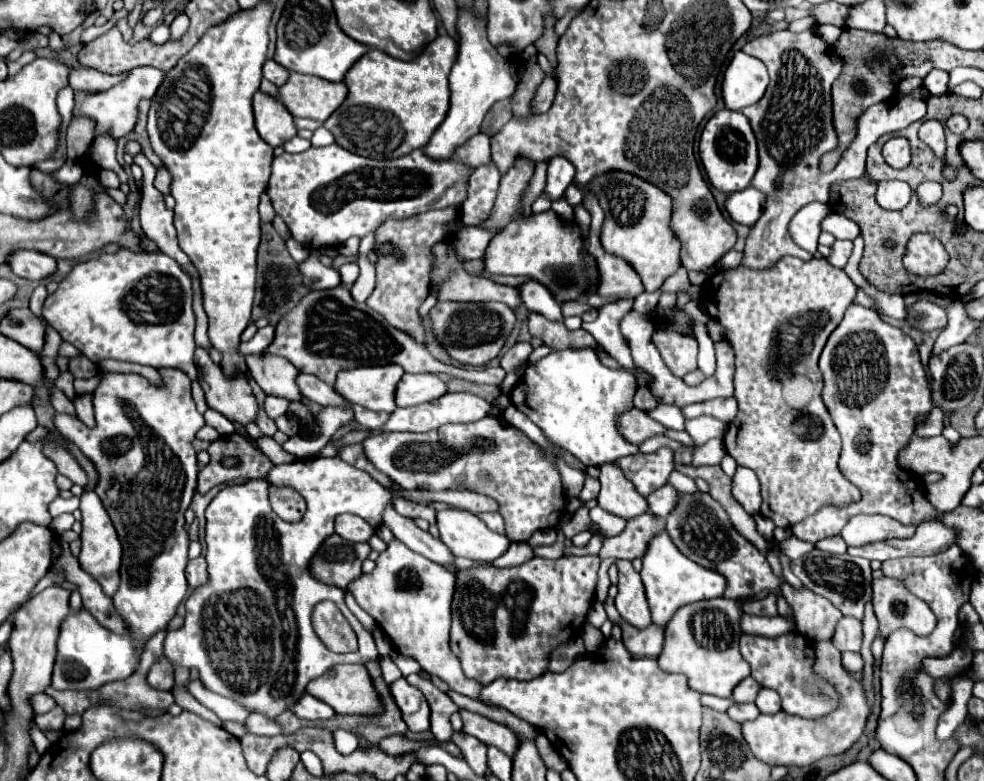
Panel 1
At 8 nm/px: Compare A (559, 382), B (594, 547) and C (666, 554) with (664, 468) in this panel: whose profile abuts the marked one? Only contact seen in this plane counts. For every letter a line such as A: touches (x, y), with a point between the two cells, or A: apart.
A: touches (626, 455)
B: apart
C: apart

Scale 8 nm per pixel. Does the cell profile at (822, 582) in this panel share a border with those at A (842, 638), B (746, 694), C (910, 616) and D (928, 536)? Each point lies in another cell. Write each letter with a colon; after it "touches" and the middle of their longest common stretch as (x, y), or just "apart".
A: touches (852, 616)
B: apart
C: touches (871, 587)
D: touches (858, 556)

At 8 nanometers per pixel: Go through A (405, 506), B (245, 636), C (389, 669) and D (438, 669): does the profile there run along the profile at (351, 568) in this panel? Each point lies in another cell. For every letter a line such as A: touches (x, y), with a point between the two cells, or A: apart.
A: apart
B: touches (314, 575)
C: apart
D: touches (352, 580)

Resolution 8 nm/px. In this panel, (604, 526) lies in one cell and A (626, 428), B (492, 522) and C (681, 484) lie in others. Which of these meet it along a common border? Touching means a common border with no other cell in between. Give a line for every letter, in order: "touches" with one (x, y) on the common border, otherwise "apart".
A: apart
B: apart
C: apart

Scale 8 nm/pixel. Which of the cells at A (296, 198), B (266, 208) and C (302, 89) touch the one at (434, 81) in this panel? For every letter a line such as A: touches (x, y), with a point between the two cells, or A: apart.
A: touches (374, 158)
B: apart
C: touches (341, 104)

